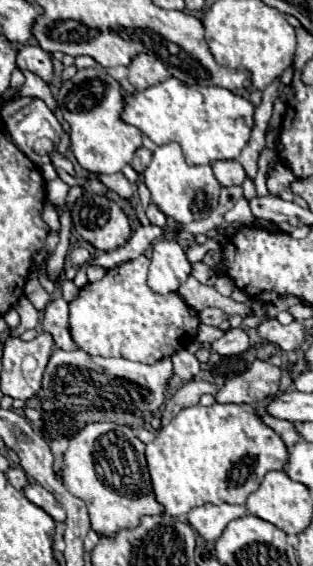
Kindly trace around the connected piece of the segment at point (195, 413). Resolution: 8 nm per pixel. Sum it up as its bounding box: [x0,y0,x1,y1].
[145,402,289,516]

